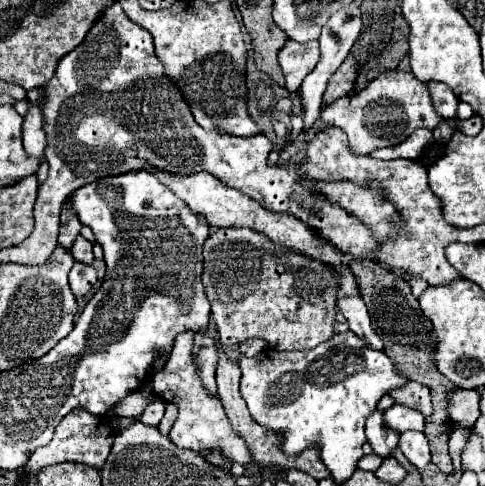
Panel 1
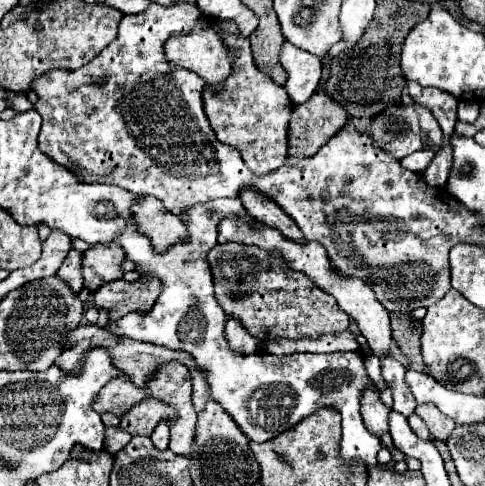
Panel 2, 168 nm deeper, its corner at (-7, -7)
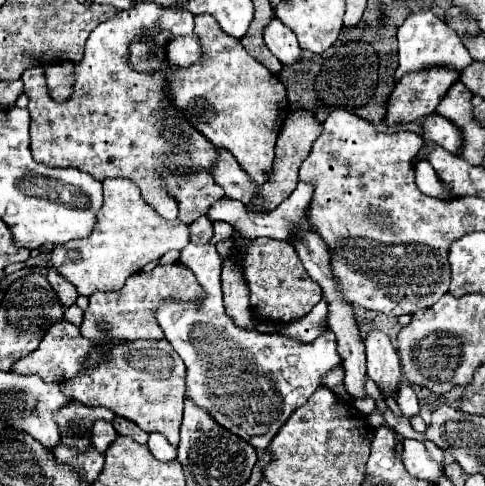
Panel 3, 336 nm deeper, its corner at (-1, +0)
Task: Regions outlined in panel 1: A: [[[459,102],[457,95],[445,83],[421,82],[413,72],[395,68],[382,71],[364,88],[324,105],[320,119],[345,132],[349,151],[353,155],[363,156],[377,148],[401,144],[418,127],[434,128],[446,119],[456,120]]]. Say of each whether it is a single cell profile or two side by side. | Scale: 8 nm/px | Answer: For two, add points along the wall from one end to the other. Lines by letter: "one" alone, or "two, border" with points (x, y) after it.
A: two, border (427, 83), (426, 86), (434, 108), (444, 119)

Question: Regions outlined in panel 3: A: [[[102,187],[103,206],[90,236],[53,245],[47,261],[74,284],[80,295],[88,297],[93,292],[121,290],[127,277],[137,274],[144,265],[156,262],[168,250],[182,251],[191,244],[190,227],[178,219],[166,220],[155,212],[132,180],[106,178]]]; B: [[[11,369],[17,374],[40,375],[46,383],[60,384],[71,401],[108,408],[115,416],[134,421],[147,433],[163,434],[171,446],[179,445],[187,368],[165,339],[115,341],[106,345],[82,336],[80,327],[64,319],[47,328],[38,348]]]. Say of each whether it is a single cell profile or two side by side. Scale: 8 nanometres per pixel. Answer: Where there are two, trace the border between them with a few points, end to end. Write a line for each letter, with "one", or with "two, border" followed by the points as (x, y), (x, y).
A: one
B: two, border (111, 344), (107, 353), (93, 353), (77, 375), (66, 379), (60, 384)

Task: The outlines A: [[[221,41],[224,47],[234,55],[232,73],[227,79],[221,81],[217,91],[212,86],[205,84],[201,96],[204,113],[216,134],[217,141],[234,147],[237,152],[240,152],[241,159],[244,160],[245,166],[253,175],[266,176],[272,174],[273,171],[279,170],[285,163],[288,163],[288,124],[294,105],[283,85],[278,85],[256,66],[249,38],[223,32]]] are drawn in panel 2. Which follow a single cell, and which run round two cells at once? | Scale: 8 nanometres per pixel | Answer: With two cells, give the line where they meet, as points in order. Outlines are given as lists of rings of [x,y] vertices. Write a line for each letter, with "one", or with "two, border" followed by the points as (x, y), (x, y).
A: one

